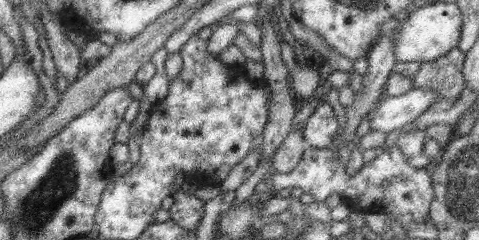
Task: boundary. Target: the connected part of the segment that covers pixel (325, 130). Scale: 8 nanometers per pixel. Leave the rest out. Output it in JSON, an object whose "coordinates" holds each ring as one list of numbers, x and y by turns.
{"coordinates":[[323,100,319,102,319,105,316,105,314,113,310,113,303,125,303,139,306,146,315,148,330,146,330,142,336,136,339,128,332,107]]}

